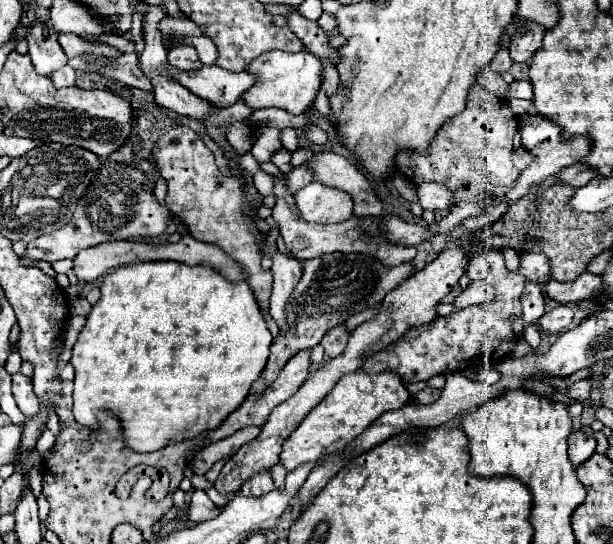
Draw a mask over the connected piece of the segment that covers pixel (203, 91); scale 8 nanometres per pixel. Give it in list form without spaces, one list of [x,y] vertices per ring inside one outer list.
[[[216,64],[202,66],[196,72],[180,72],[174,66],[168,66],[170,76],[186,86],[192,94],[212,102],[218,108],[226,108],[242,98],[242,94],[256,82],[256,74],[242,70],[230,72]]]

